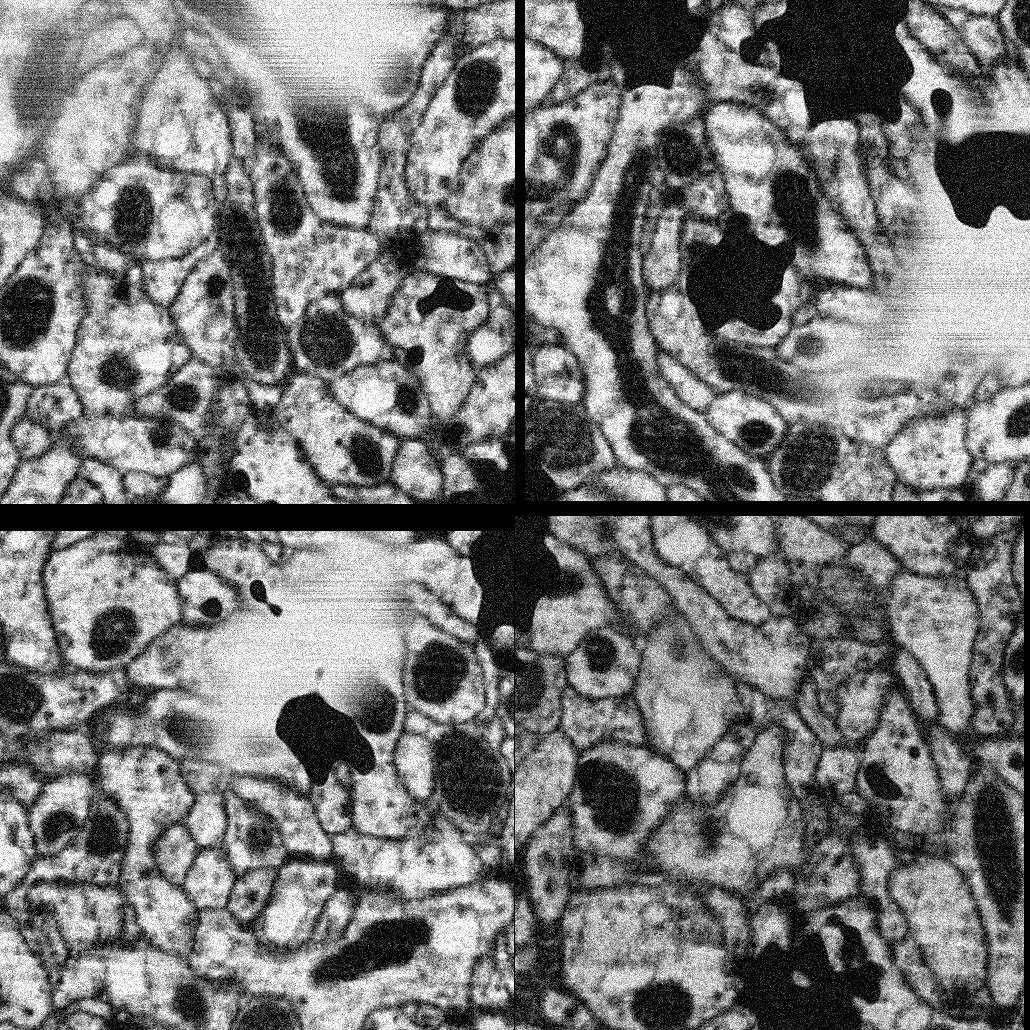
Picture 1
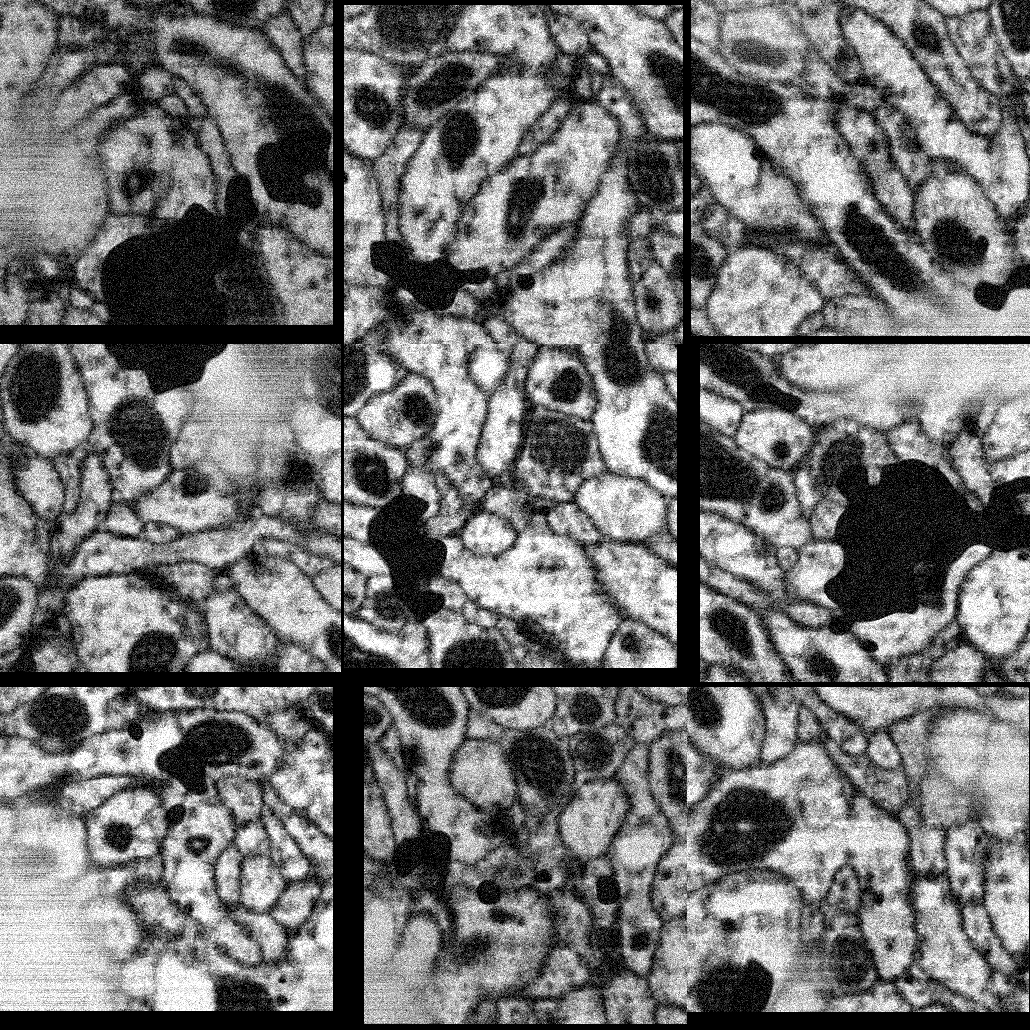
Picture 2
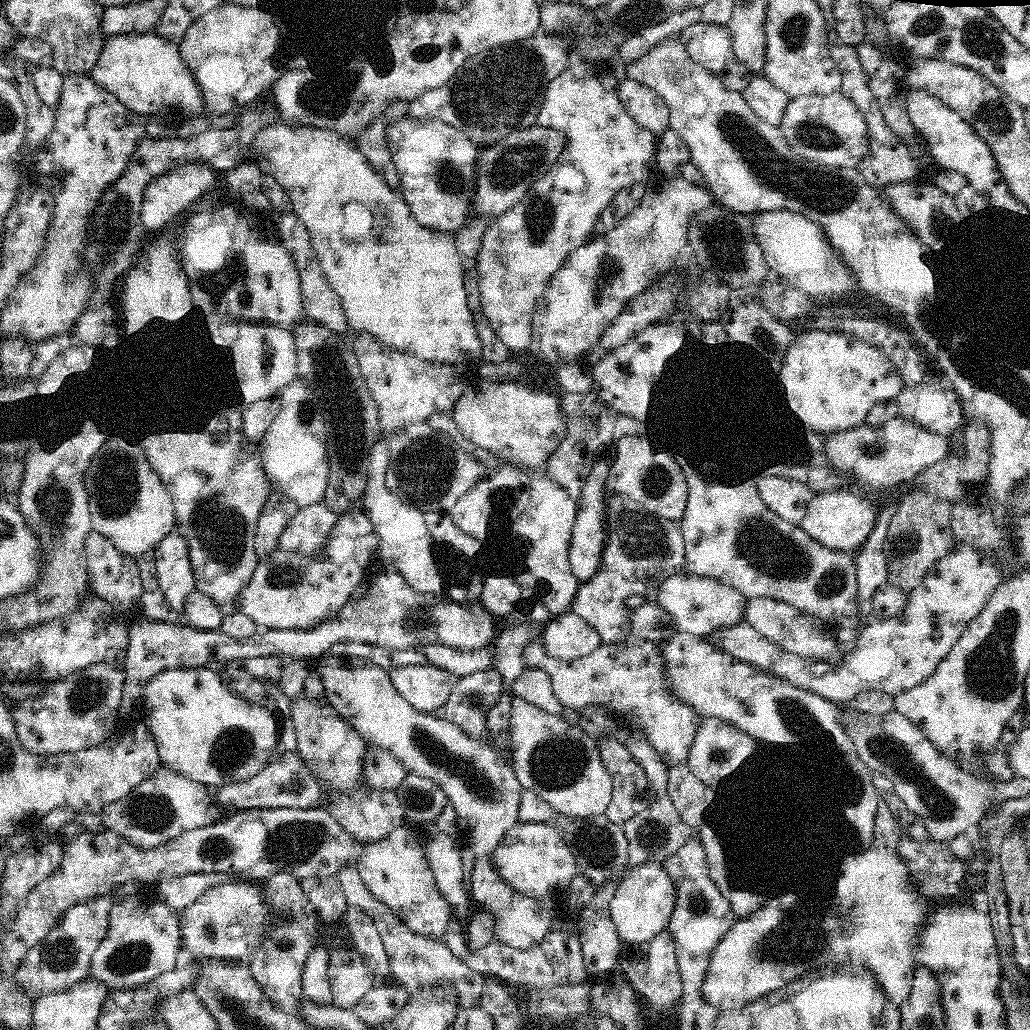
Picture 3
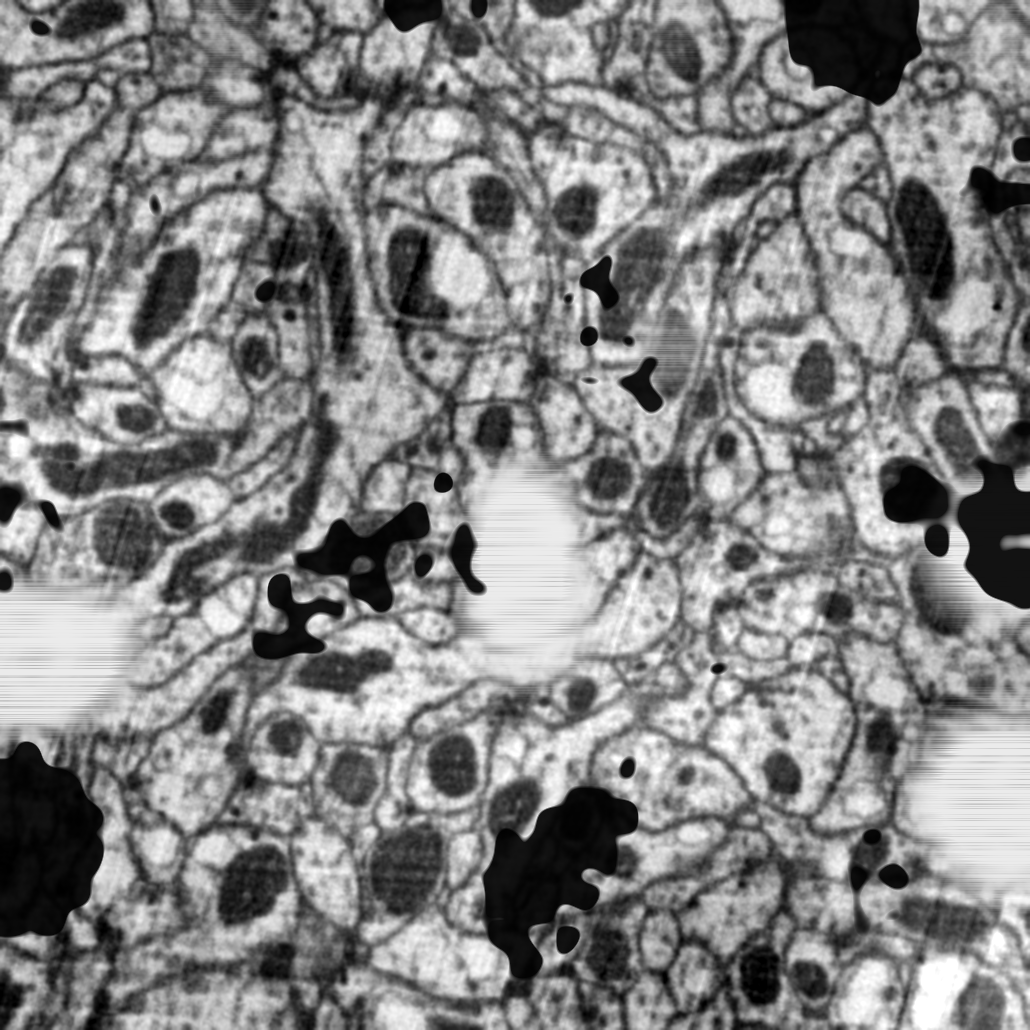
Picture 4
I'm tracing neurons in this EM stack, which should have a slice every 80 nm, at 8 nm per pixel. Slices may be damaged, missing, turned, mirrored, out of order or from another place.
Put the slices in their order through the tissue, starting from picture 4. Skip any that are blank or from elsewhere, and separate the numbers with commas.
4, 1, 2, 3

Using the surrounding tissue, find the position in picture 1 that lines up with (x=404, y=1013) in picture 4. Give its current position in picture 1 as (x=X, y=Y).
(x=453, y=922)

